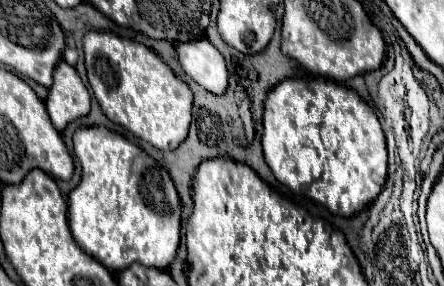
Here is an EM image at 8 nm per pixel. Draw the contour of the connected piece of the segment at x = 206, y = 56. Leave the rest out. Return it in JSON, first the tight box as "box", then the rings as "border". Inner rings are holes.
{"box":[177,38,227,94],"border":[[[205,38],[177,44],[177,56],[183,72],[213,94],[227,90],[227,66],[219,50]]]}

